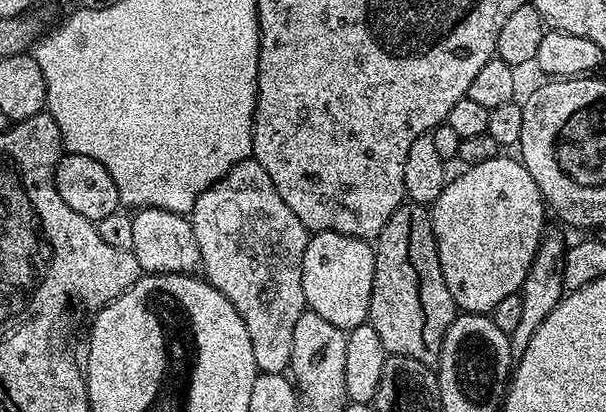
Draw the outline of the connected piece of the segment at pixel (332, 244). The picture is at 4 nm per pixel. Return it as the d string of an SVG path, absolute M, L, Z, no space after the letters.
M319 232L310 236L307 251L303 251L303 295L306 306L315 315L323 315L327 323L335 323L335 327L348 331L368 322L374 275L375 249L366 238Z

